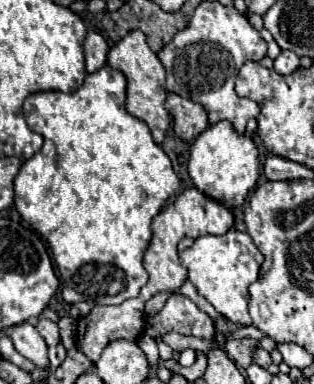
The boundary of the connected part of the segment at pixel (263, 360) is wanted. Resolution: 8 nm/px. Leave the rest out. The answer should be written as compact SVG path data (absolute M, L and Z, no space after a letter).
M255 346L255 350L253 350L253 364L261 366L261 368L267 368L267 366L271 364L271 356L269 356L269 352L263 350L261 346Z

